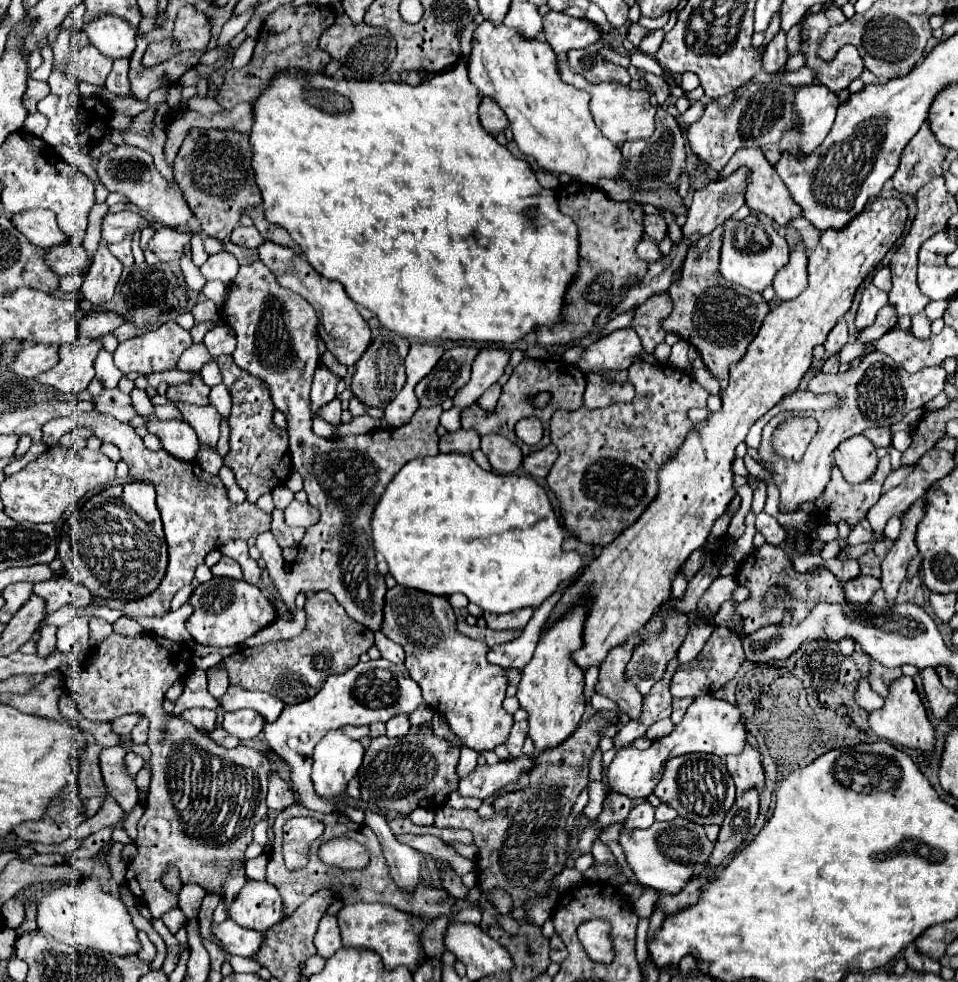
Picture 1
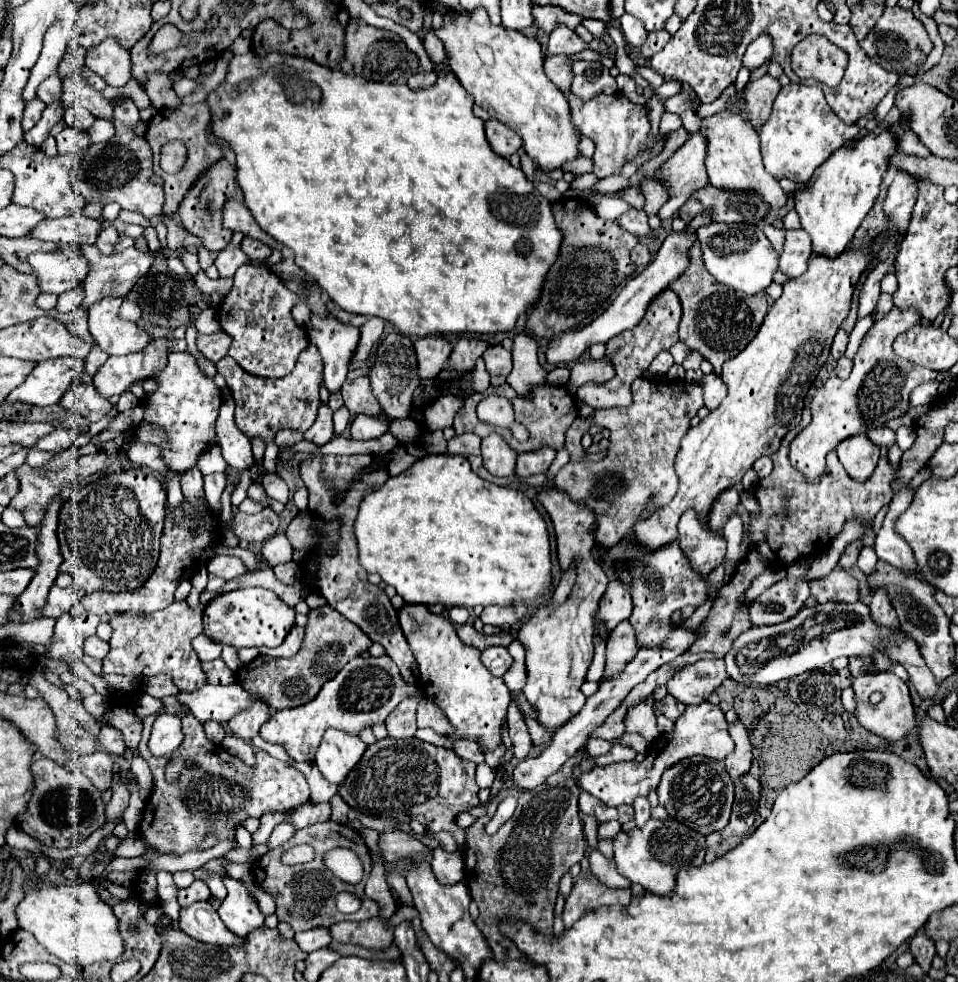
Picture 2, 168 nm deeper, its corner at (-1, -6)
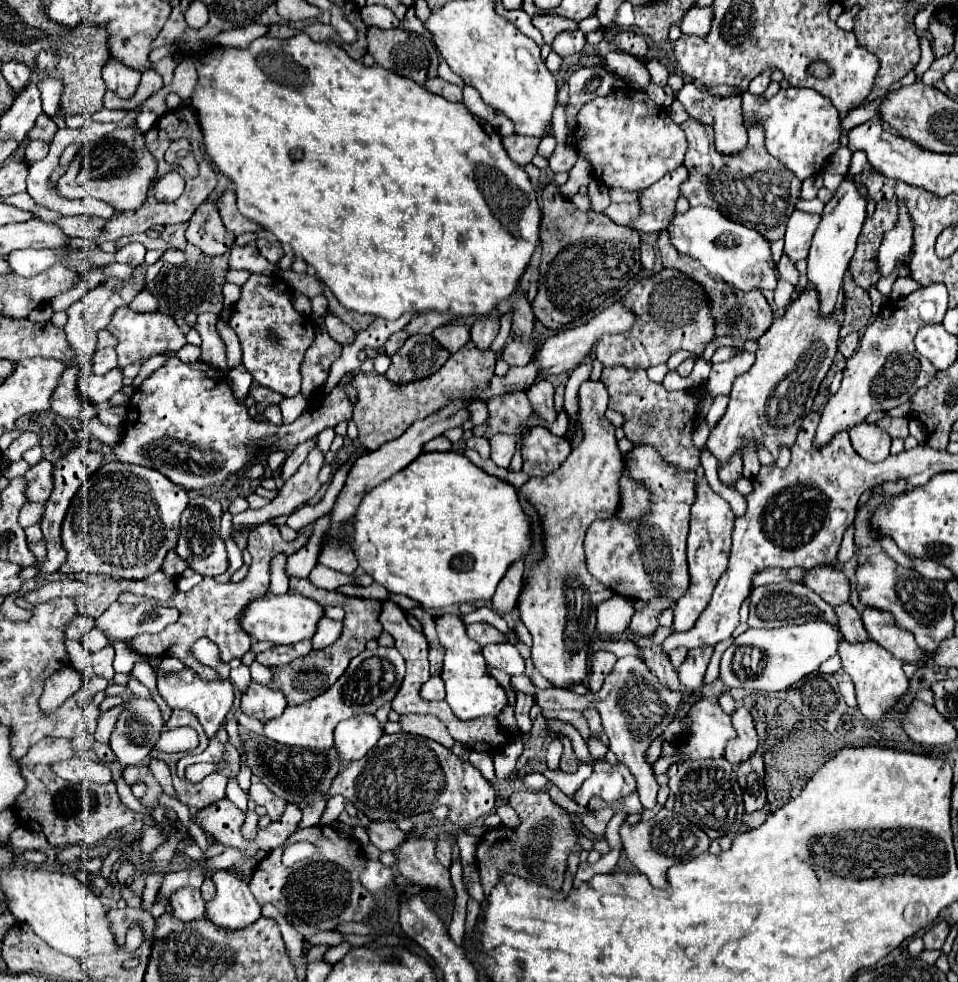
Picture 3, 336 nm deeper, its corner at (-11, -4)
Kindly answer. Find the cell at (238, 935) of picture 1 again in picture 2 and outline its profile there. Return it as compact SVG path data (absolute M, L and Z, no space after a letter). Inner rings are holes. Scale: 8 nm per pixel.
M199 901L181 909L179 925L197 941L211 945L245 945L245 937L237 937L233 931L225 929L219 913L207 901Z

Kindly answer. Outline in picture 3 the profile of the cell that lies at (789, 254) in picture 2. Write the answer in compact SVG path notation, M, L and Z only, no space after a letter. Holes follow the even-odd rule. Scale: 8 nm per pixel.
M795 211L789 221L787 221L787 231L785 231L785 255L797 263L801 259L807 259L807 247L811 247L811 235L815 233L815 227L819 225L819 215L817 213L803 213Z

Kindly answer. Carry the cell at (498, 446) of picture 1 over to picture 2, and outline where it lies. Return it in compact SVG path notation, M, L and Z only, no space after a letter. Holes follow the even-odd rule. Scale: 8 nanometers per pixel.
M489 435L481 441L481 453L483 453L483 463L489 473L497 477L509 477L515 475L515 461L517 453L499 437L499 435Z

